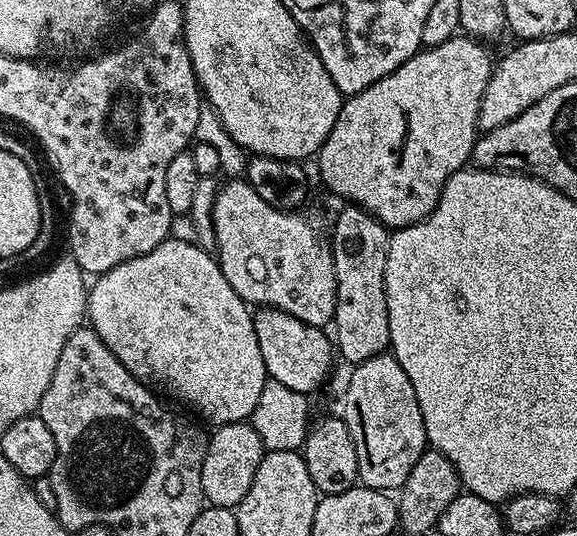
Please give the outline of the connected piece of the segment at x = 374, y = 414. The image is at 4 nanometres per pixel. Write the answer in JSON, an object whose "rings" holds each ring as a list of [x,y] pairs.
{"rings":[[[390,351],[378,353],[373,359],[354,366],[350,372],[341,416],[349,427],[349,435],[353,435],[353,447],[357,447],[359,481],[371,489],[398,491],[403,488],[405,479],[409,479],[409,471],[417,467],[417,459],[421,459],[429,447],[417,391],[413,391],[405,367],[397,363]]]}

